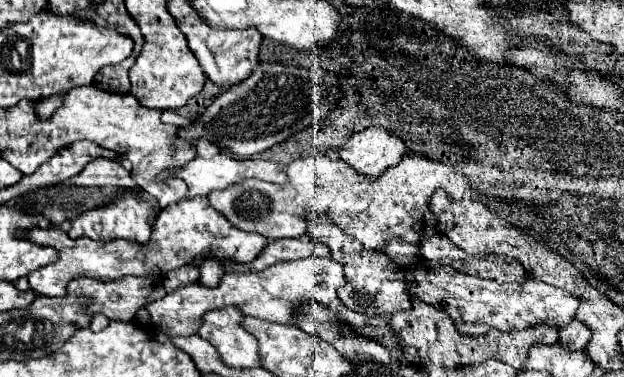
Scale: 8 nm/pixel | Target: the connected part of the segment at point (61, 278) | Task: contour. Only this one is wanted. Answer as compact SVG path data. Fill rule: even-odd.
M206 196L194 200L180 200L164 208L152 228L152 238L148 244L134 244L128 240L96 242L90 238L68 240L68 234L56 226L36 226L30 232L22 232L20 238L58 250L58 262L38 268L16 282L20 290L34 290L40 296L64 296L68 282L76 278L96 278L108 282L124 276L150 276L156 274L156 268L166 274L168 270L176 270L200 256L218 256L236 262L250 262L268 244L268 240L256 232L242 232L234 228L220 212L216 212L208 204Z

